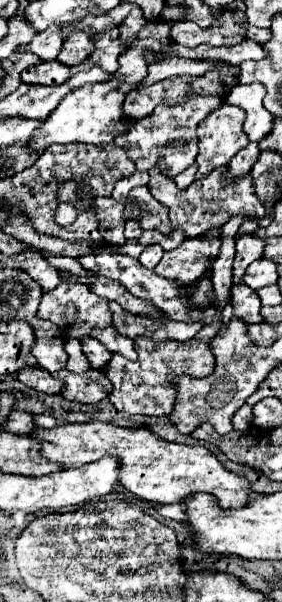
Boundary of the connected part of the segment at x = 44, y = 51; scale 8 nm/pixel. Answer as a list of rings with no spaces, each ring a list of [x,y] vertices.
[[[47,27],[45,31],[37,33],[33,43],[19,47],[17,51],[29,51],[29,53],[39,55],[41,61],[53,61],[53,59],[57,59],[63,41],[65,41],[63,27]]]

